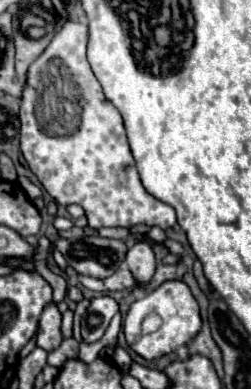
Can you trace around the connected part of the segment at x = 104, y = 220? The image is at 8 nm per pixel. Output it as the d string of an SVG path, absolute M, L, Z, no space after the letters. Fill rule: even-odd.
M68 21L62 31L50 41L46 51L30 65L20 105L20 149L30 167L50 197L62 205L80 205L86 211L88 225L100 227L134 227L150 225L170 229L176 223L176 213L170 205L152 197L136 171L132 151L126 141L124 119L120 111L104 97L104 91L94 77L86 59L88 27L80 21Z

